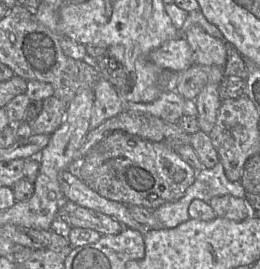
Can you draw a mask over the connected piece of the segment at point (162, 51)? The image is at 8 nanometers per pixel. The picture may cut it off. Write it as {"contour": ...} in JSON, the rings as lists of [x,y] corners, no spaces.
{"contour":[[[179,36],[153,50],[149,54],[149,59],[161,69],[177,73],[185,71],[194,64],[193,51],[184,36]]]}

